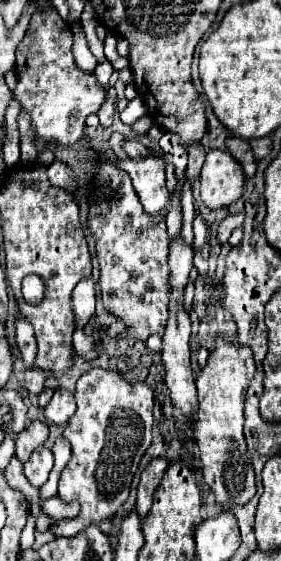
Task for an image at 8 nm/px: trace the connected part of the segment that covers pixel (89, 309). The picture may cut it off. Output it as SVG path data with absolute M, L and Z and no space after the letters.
M83 279L71 297L71 311L73 311L73 319L77 327L85 327L93 317L95 317L95 303L97 303L97 295L95 295L95 281Z

